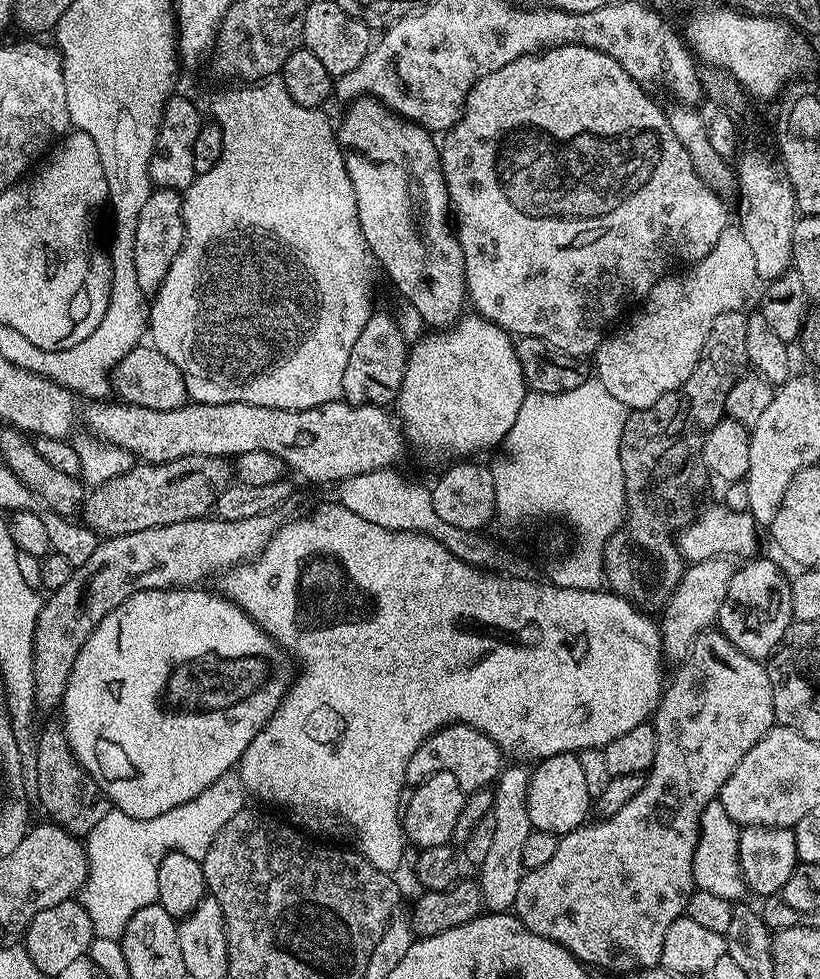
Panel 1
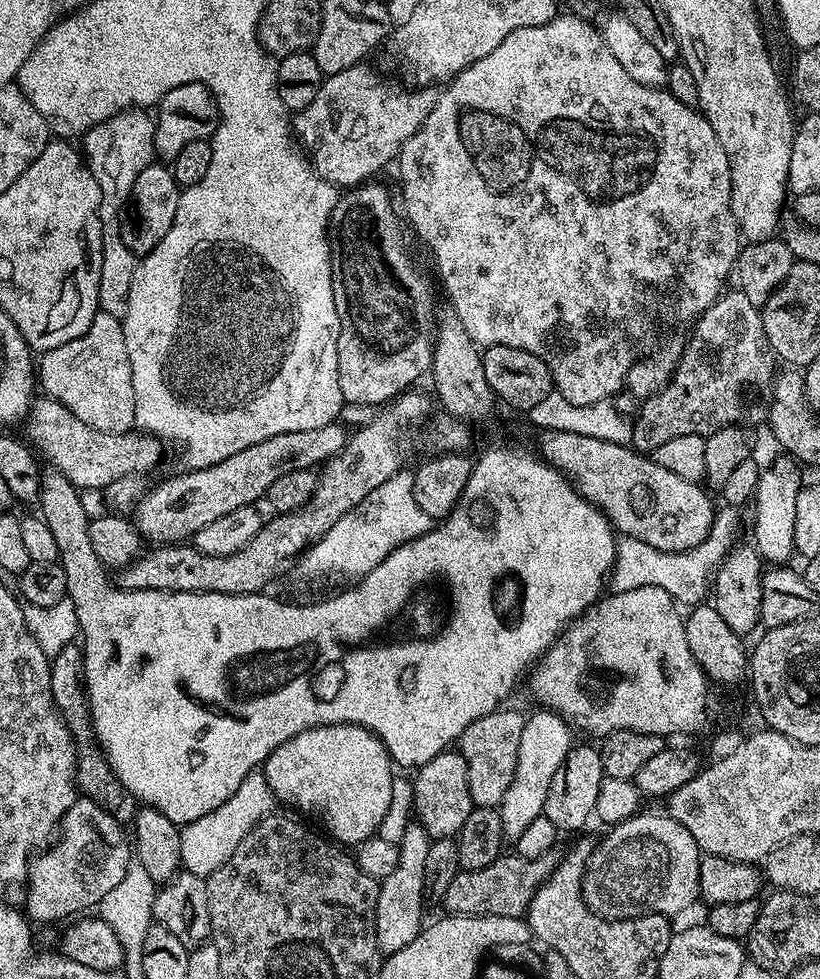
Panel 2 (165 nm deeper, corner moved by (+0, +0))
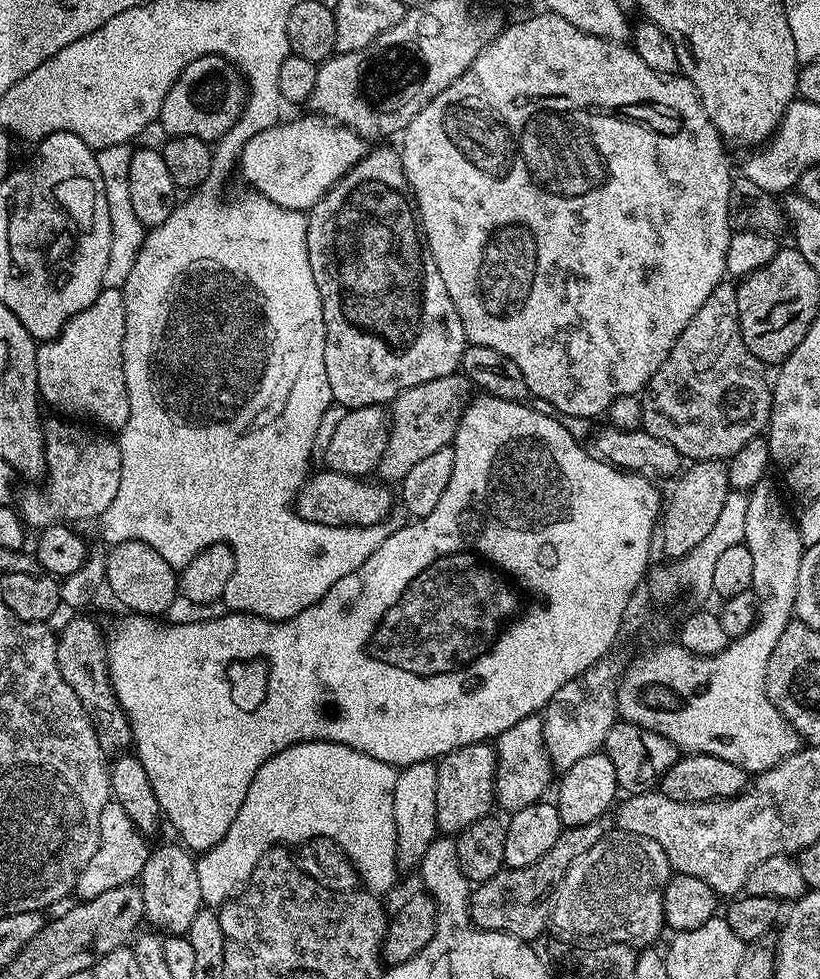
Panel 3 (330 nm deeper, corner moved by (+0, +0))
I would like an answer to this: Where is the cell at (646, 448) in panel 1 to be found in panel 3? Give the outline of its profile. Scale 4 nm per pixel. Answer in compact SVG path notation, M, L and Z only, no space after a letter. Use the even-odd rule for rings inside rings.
M725 278L721 280L718 286L714 286L714 290L710 290L710 298L706 298L706 302L702 302L698 314L694 314L694 318L690 318L686 330L682 330L682 334L674 342L670 354L666 354L666 362L662 362L662 366L658 366L658 370L654 370L654 374L648 379L648 383L642 389L644 401L641 402L640 408L644 411L644 421L642 421L644 431L654 434L654 438L662 438L662 442L670 442L670 446L674 446L680 452L681 457L687 458L692 462L699 459L700 453L698 451L704 446L702 438L711 438L712 440L711 459L725 461L738 450L742 450L742 446L746 446L746 442L750 442L750 438L761 435L767 429L771 418L773 385L770 383L769 377L764 377L764 372L766 372L765 365L761 364L760 359L754 354L750 354L750 350L742 338L740 323L736 317L737 302L736 284L731 279Z

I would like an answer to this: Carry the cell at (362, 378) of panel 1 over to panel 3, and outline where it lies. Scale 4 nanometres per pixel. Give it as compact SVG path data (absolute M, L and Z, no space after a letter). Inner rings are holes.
M373 147L368 155L363 156L334 187L329 188L328 193L307 213L307 217L306 250L310 258L310 270L314 270L314 282L318 286L322 298L324 333L326 334L324 361L333 401L337 405L341 404L341 409L344 410L371 404L384 406L422 382L453 375L460 368L460 360L464 357L469 338L464 333L462 318L458 318L458 310L454 306L454 302L450 302L450 294L446 294L446 282L442 282L442 274L438 274L438 266L422 235L422 229L418 223L418 213L409 192L408 179L400 161L399 151L395 147Z

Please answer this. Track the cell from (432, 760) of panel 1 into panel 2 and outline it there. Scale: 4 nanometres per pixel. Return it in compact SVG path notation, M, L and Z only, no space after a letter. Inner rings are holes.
M507 708L491 712L468 726L458 741L458 750L462 758L466 758L468 766L470 798L477 808L499 809L500 803L506 798L506 790L510 790L510 784L516 777L518 746L522 742L526 716L525 713Z

